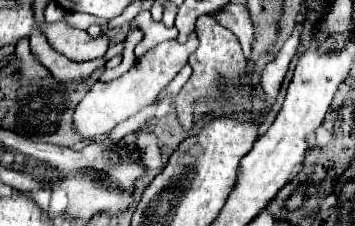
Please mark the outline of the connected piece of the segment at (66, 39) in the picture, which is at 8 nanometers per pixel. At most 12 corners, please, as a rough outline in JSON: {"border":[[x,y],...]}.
{"border":[[62,20],[43,24],[47,42],[71,60],[101,58],[109,36],[91,38]]}

